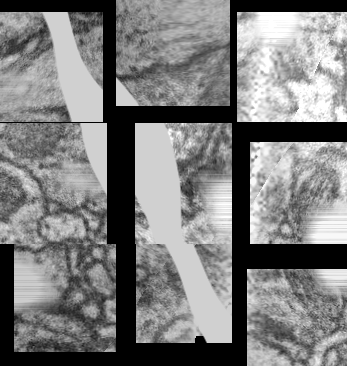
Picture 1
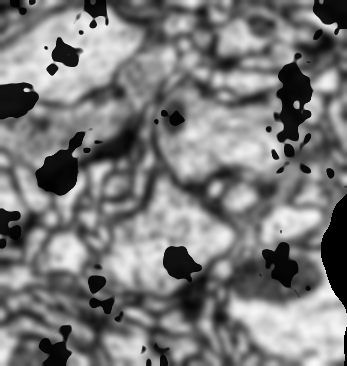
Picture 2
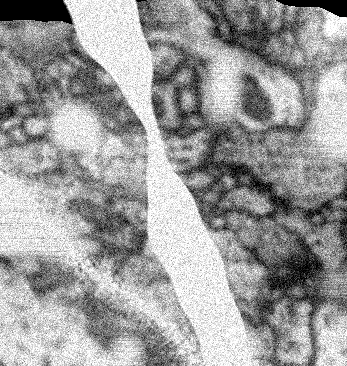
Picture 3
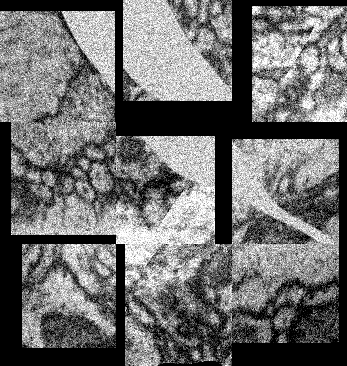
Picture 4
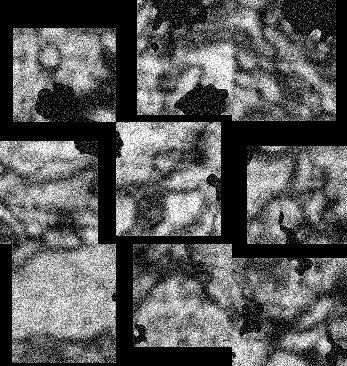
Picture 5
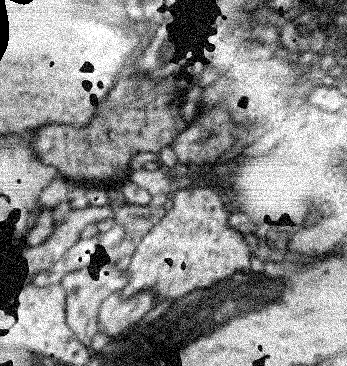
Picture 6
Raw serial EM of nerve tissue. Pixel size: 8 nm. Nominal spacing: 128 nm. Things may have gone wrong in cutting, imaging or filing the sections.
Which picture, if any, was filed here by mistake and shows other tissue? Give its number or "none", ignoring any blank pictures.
none

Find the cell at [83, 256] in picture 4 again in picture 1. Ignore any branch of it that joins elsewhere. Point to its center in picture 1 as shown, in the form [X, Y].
[67, 226]

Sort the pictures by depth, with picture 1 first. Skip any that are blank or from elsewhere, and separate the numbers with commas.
1, 5, 2, 4, 6, 3

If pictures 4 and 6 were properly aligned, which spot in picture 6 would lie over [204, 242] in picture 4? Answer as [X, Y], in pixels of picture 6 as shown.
[215, 275]

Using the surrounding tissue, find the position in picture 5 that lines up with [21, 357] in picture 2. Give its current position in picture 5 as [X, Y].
[245, 111]

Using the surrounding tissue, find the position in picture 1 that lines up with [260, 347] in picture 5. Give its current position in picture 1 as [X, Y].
[32, 224]

